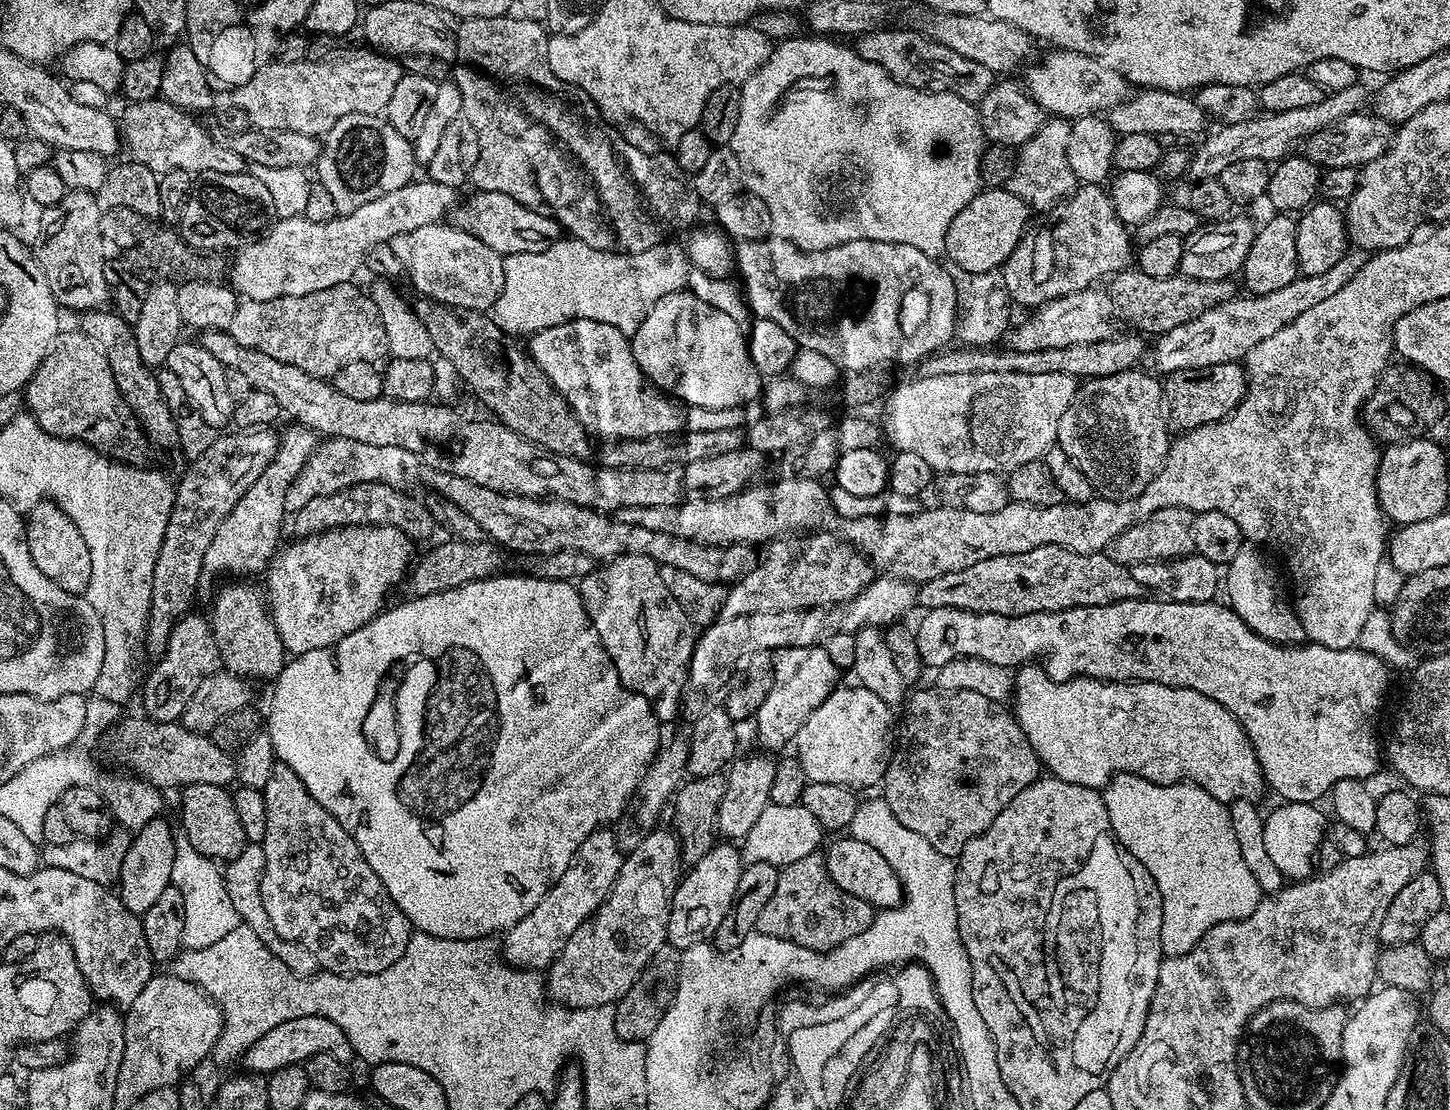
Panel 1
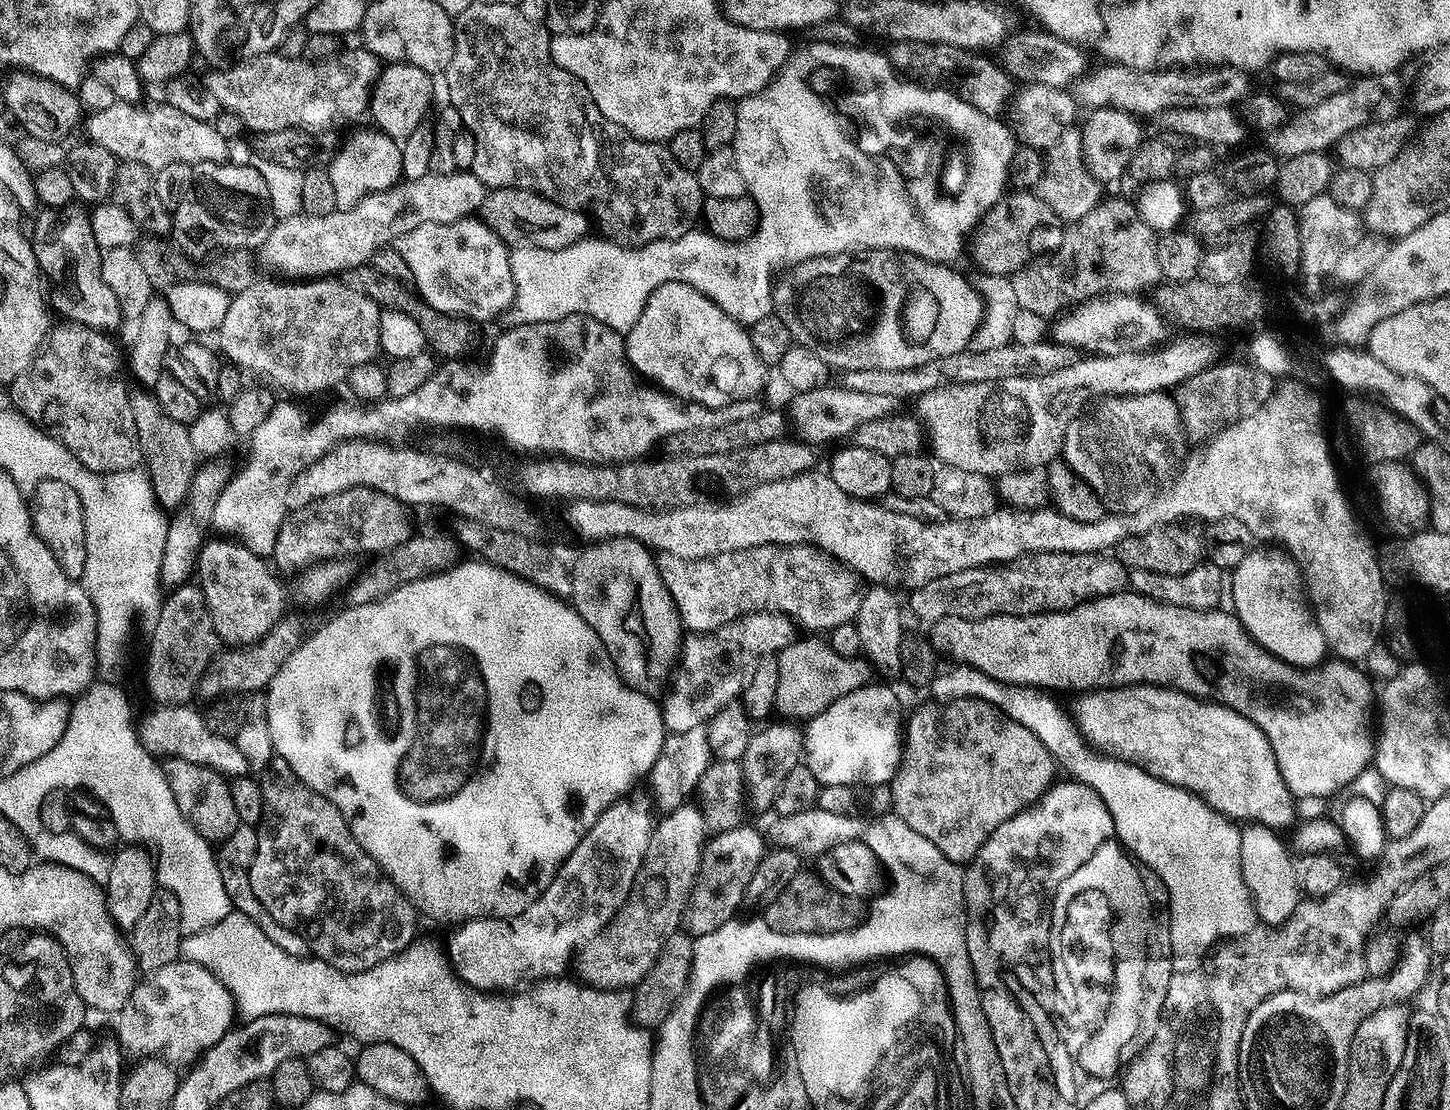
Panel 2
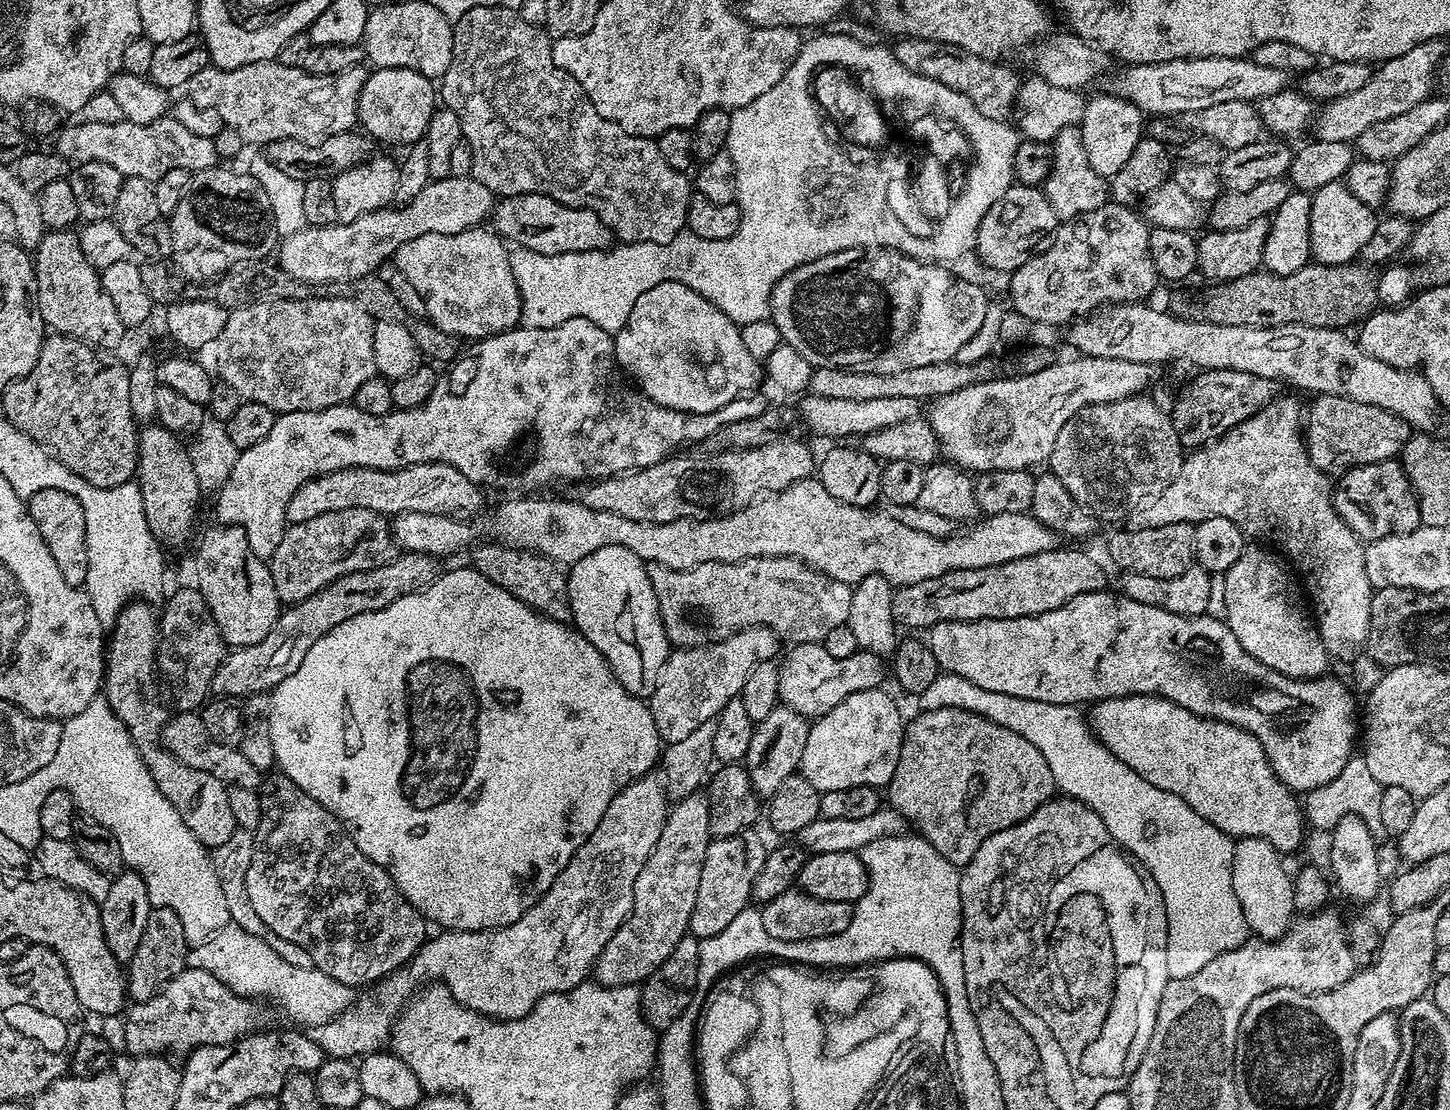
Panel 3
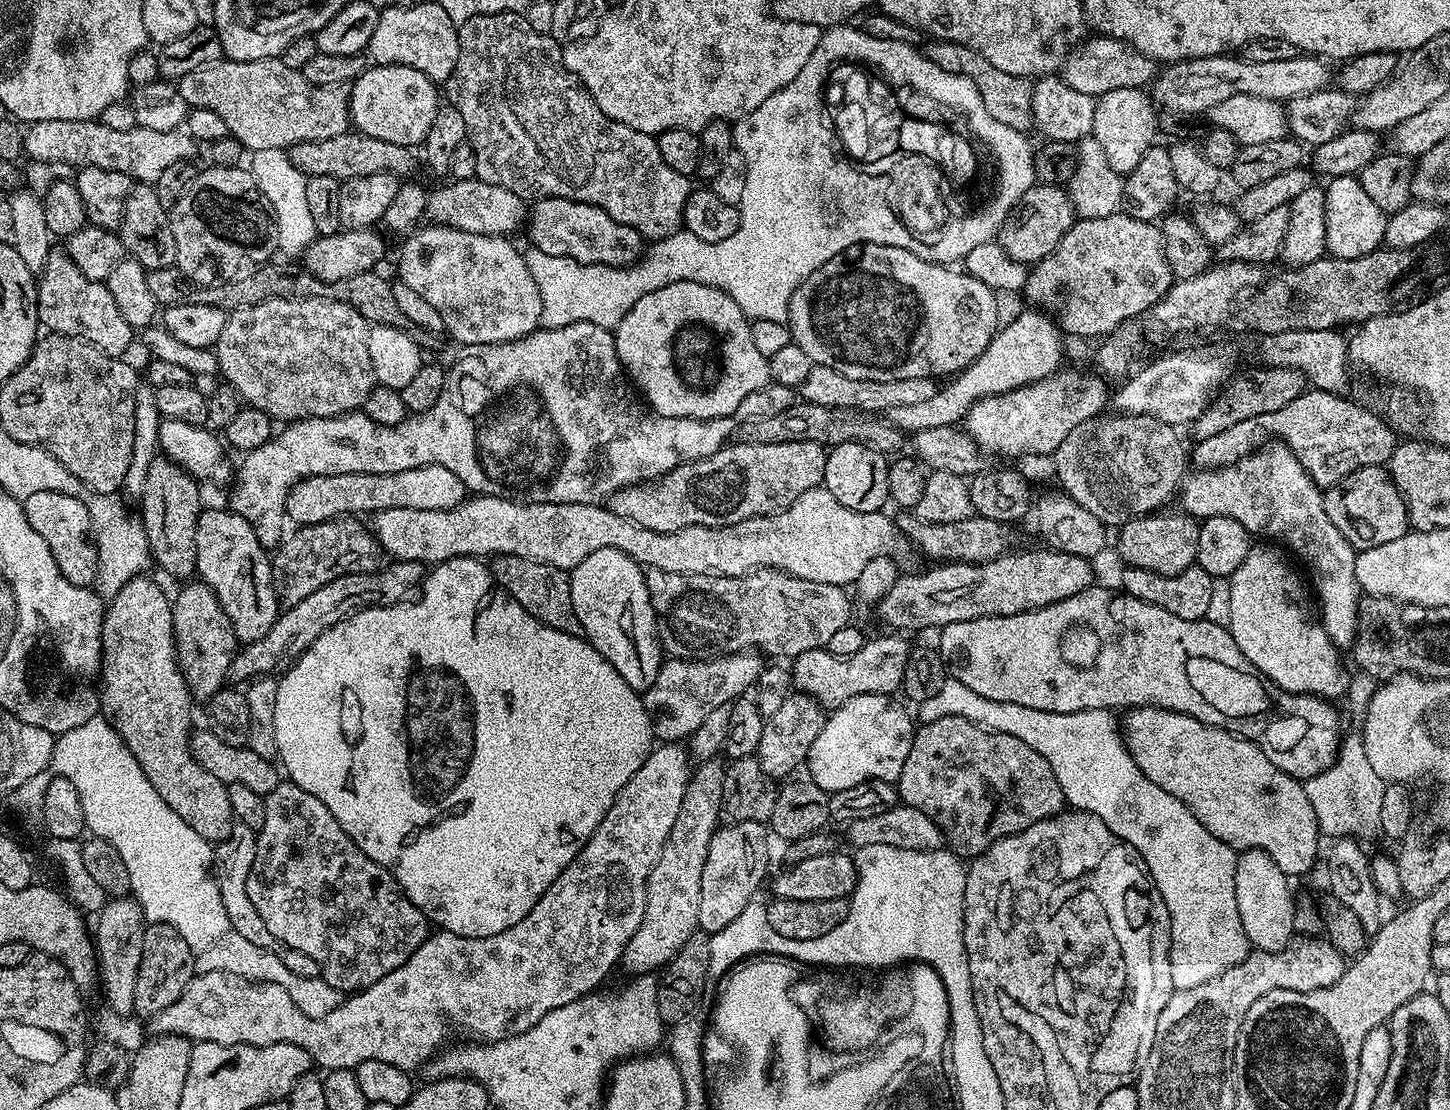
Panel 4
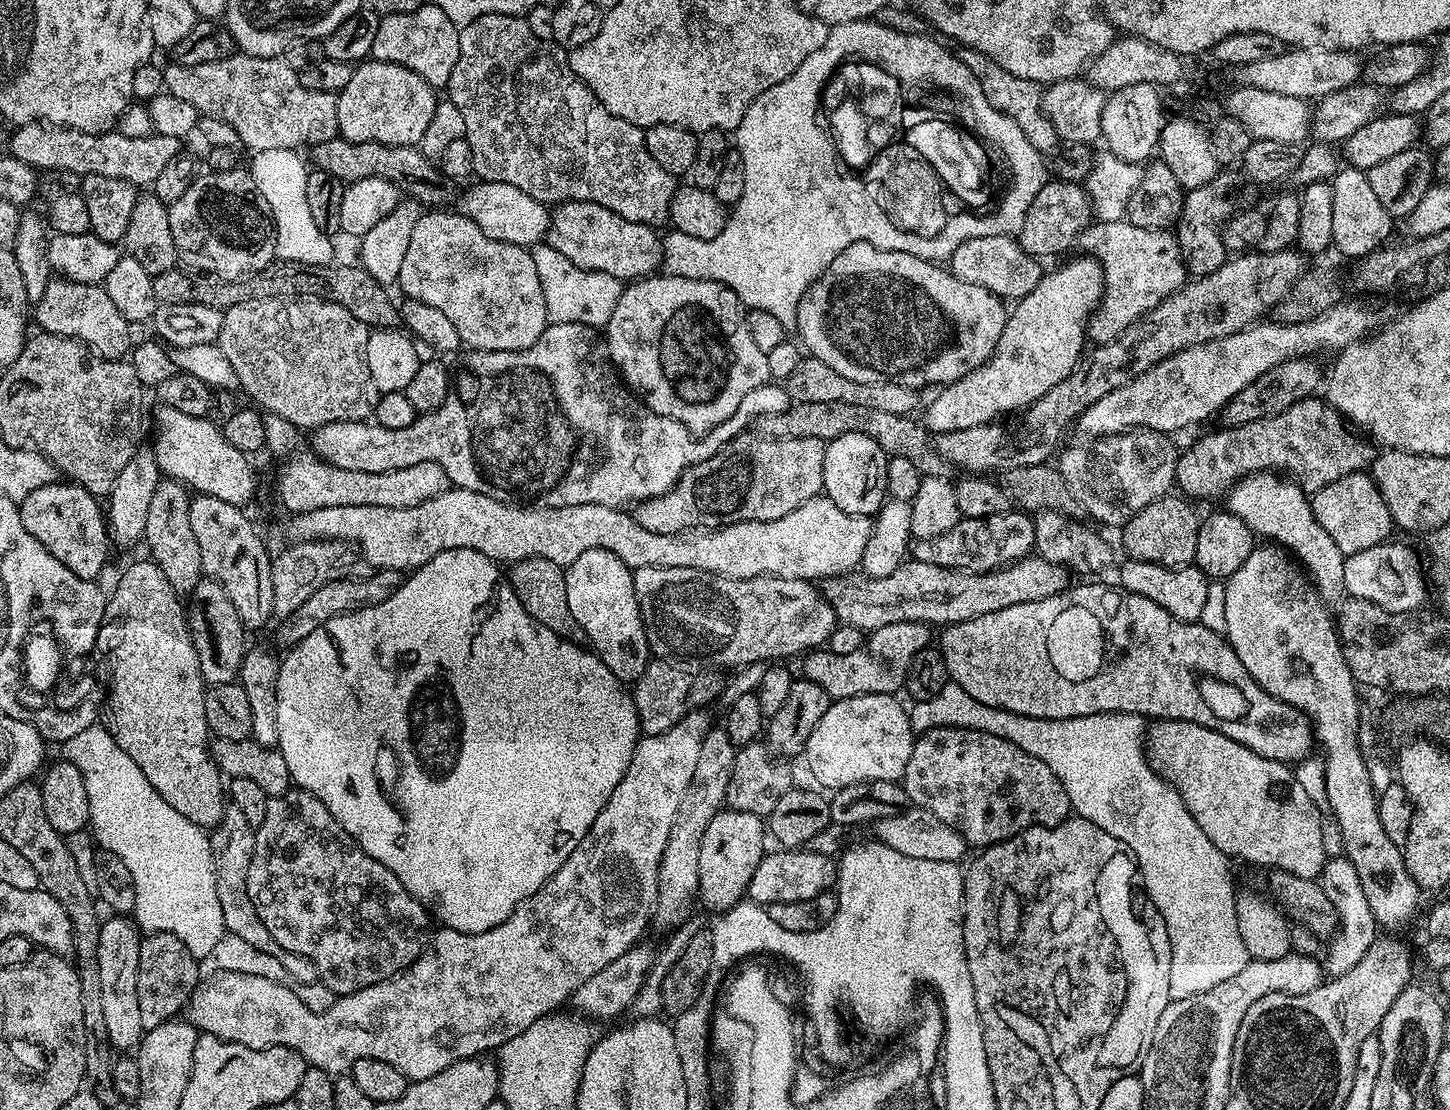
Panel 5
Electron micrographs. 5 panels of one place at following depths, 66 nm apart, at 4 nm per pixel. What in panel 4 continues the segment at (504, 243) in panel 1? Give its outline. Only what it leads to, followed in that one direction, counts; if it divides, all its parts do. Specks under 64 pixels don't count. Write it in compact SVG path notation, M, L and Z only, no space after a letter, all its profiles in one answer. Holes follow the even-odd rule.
M540 198L531 205L526 216L526 233L531 247L542 250L542 254L558 254L562 258L574 258L583 264L605 264L615 268L626 268L640 259L646 248L646 241L630 226L622 226L622 222L614 222L606 210L586 202L574 202L570 198Z

